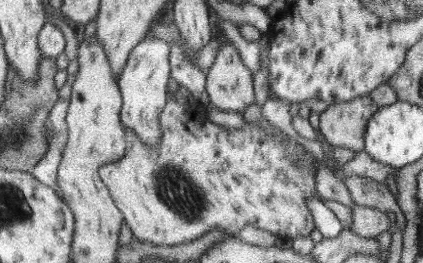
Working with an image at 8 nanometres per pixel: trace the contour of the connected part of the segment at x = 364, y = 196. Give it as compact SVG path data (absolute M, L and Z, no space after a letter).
M358 175L346 176L343 181L355 205L376 208L382 212L392 210L396 214L395 227L403 232L407 220L403 210L398 206L397 199L394 198L385 182Z

